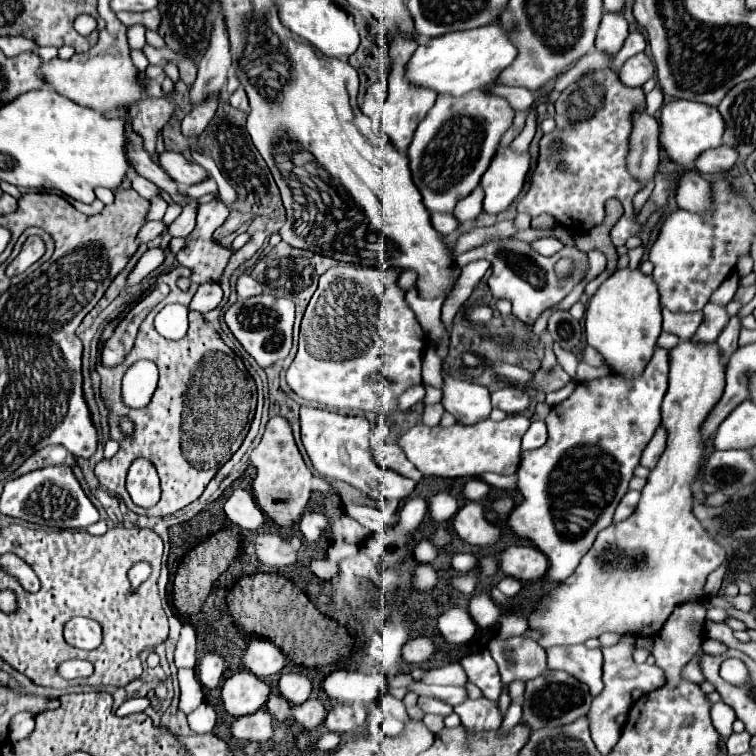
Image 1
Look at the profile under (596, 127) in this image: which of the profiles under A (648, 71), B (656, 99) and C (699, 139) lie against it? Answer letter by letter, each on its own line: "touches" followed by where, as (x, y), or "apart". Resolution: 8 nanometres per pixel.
A: touches (624, 83)
B: touches (645, 101)
C: apart

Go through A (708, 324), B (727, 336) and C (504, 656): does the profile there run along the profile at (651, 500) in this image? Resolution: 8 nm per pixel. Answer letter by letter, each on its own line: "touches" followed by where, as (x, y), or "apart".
A: touches (703, 343)
B: touches (720, 350)
C: touches (540, 645)

